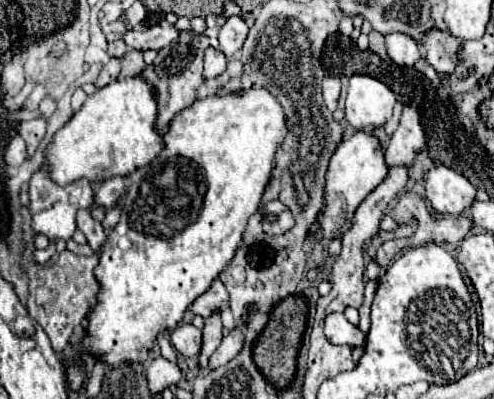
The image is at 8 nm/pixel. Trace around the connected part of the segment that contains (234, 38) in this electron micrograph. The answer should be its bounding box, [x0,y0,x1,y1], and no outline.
[218,16,248,58]

